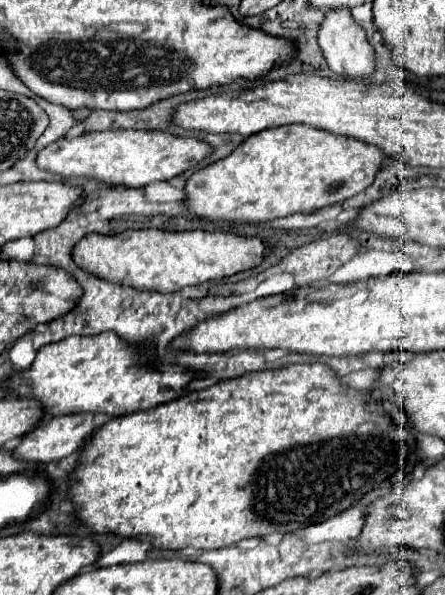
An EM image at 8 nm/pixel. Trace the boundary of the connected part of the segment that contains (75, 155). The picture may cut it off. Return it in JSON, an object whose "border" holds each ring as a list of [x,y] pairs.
{"border":[[[99,131],[83,133],[75,139],[59,139],[37,153],[37,167],[57,173],[65,179],[87,177],[109,187],[145,187],[155,181],[167,181],[211,153],[211,147],[197,139],[173,137],[161,131]]]}

